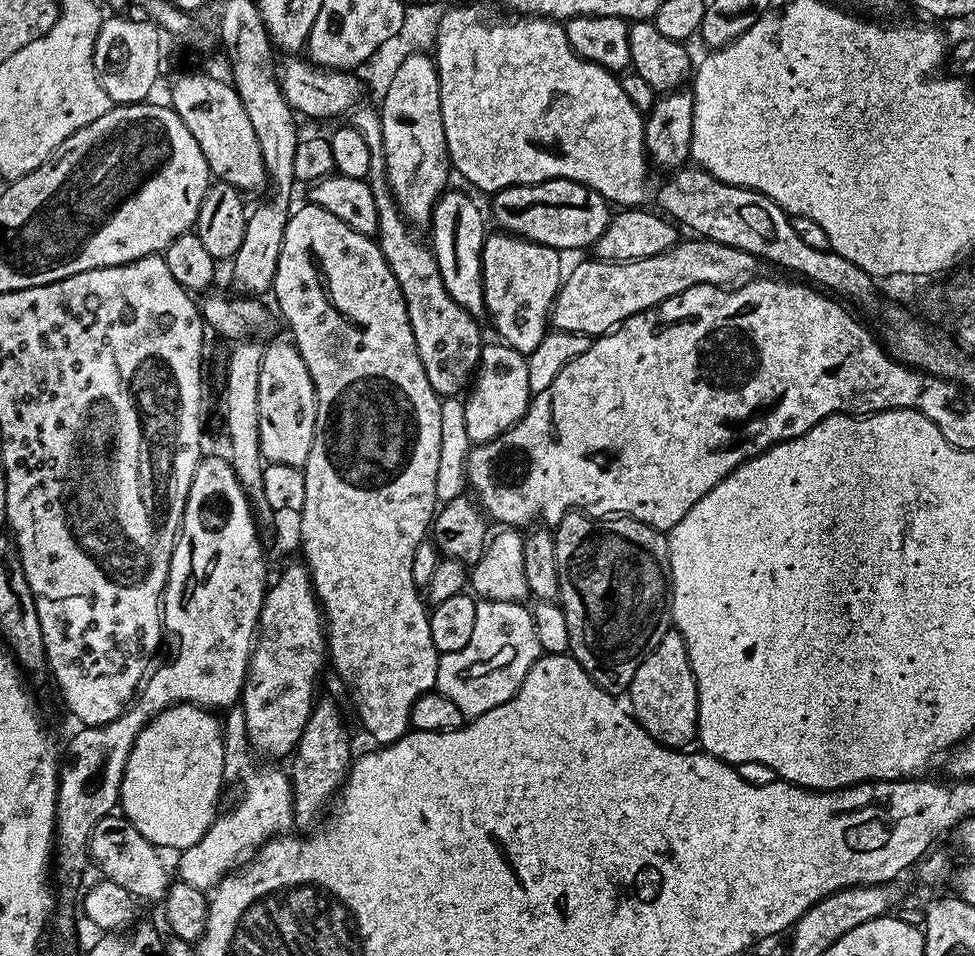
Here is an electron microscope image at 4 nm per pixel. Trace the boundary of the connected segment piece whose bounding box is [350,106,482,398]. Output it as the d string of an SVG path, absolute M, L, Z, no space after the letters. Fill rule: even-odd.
M360 106L351 113L351 127L357 128L366 138L366 146L370 146L370 166L371 172L366 179L370 190L374 192L374 206L378 208L378 230L375 239L380 245L382 254L402 290L402 298L406 302L406 314L410 318L410 330L414 330L414 342L418 346L418 358L422 358L422 366L426 370L426 378L430 378L430 386L436 391L436 395L443 398L445 396L460 396L469 387L470 381L477 375L477 367L480 363L480 351L482 339L480 340L480 328L475 317L469 315L467 310L446 290L442 282L442 274L438 270L438 262L433 256L431 247L424 244L415 236L413 225L409 224L400 212L400 207L396 204L392 192L388 189L388 176L384 172L384 147L382 146L382 122L379 111L375 107L364 108Z

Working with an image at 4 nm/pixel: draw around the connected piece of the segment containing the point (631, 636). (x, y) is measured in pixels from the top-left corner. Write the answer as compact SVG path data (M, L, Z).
M573 510L555 525L559 607L564 607L570 655L609 694L627 693L638 666L672 624L668 537L630 516L597 518Z

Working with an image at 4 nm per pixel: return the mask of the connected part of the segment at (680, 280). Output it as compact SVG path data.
M703 238L688 239L692 240L681 239L670 250L654 254L654 258L623 262L589 258L574 265L572 273L563 277L556 295L551 327L558 332L574 332L577 336L603 336L626 318L658 306L666 302L666 298L690 290L690 286L709 284L735 288L761 271L761 261L754 254L746 254L746 250Z

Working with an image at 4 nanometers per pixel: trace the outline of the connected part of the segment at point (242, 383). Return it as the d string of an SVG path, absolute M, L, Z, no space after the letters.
M236 344L228 356L228 370L224 374L224 428L228 431L228 452L230 463L238 482L243 486L249 501L257 513L269 511L266 498L262 494L262 474L265 461L258 446L258 374L262 374L264 348L256 344Z

